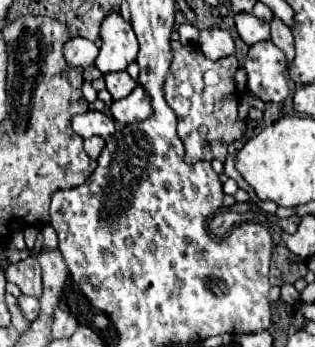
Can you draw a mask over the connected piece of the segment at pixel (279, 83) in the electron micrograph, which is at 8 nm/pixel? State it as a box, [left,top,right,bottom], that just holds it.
[245,40,287,102]

